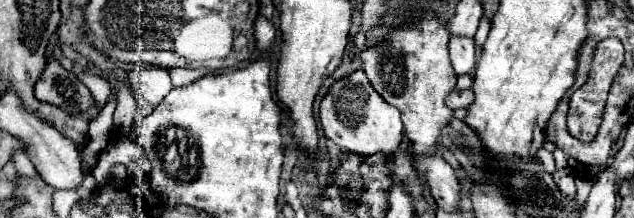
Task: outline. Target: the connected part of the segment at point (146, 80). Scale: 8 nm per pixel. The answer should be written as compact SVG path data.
M132 68L128 76L128 84L134 94L140 94L152 106L158 106L160 100L172 90L168 70L160 68Z

